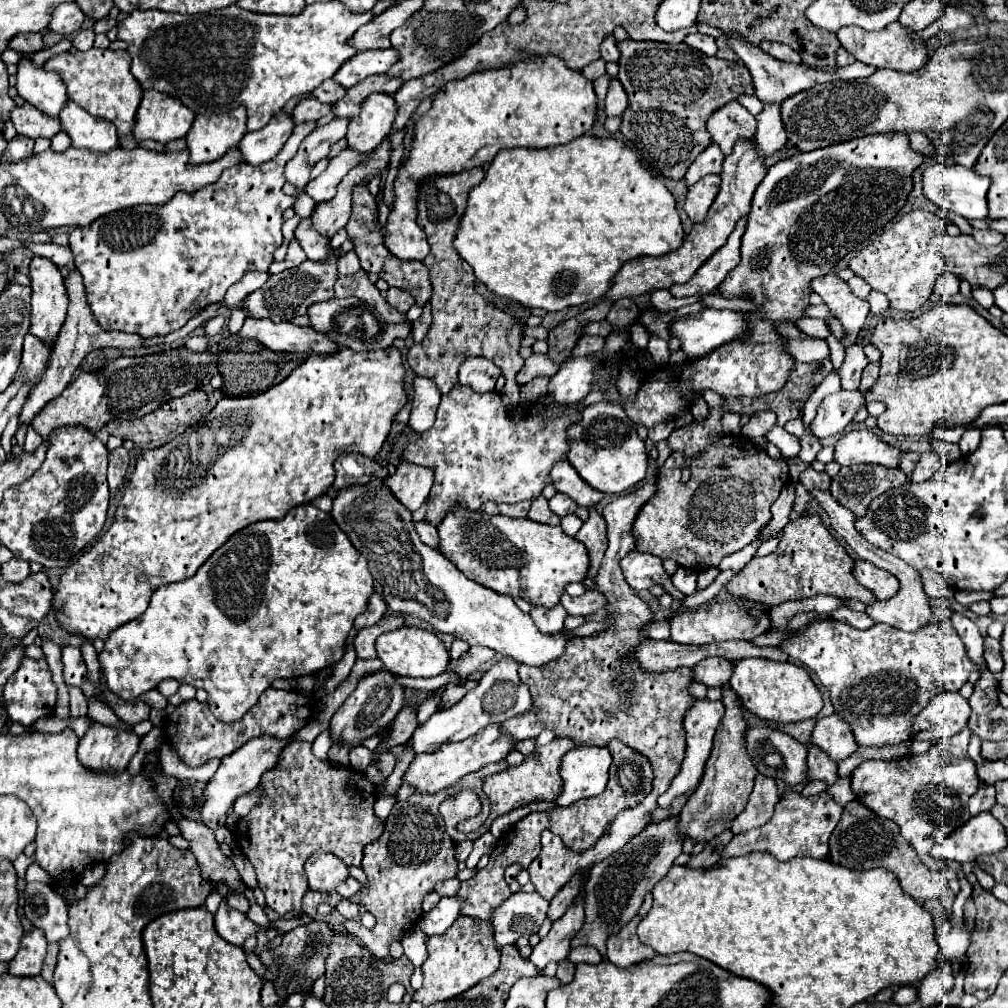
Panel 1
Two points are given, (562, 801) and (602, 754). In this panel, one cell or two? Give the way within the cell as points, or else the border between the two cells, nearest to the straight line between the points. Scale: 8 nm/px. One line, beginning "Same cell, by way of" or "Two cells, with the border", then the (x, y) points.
Same cell, by way of (593, 763)

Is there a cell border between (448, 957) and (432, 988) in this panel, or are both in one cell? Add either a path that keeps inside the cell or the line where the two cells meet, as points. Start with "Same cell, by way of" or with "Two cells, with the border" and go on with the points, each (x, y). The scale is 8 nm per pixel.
Same cell, by way of (443, 968)

